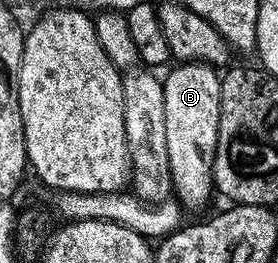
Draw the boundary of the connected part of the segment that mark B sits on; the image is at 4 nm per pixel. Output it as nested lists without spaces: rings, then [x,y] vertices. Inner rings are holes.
[[[198,61],[169,68],[163,78],[166,95],[166,147],[170,155],[172,188],[177,198],[192,205],[204,205],[214,197],[212,168],[218,143],[221,74]],[[172,69],[172,70],[171,70]],[[185,197],[185,198],[184,198]]]

